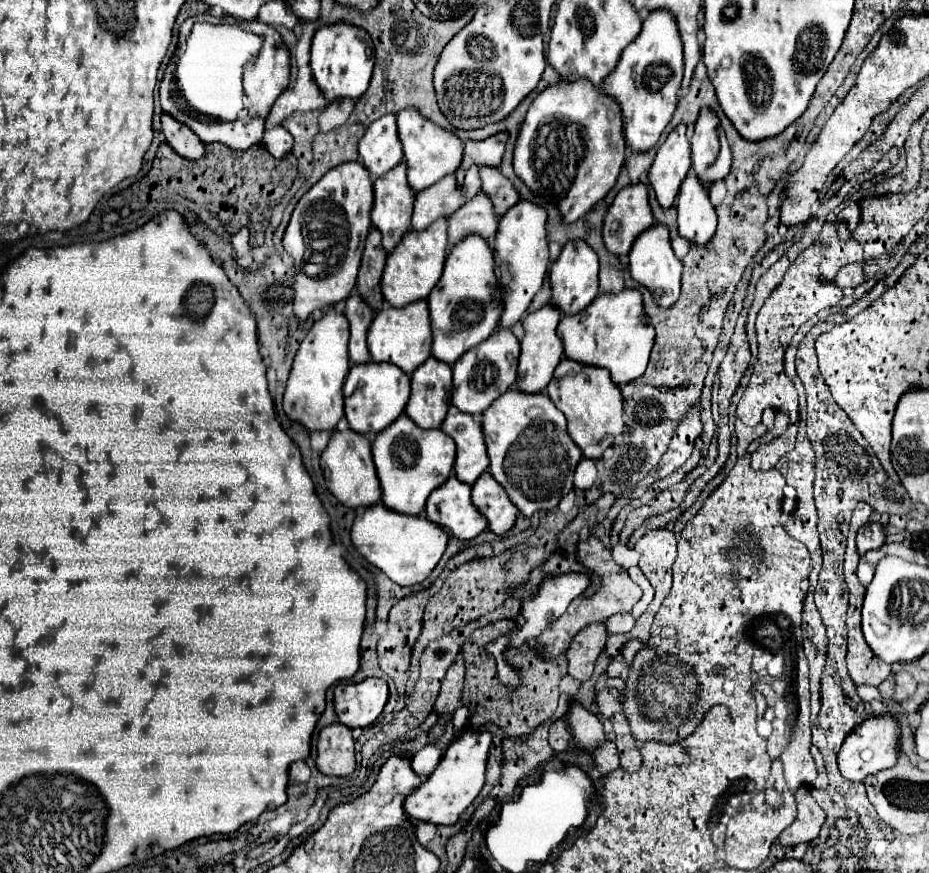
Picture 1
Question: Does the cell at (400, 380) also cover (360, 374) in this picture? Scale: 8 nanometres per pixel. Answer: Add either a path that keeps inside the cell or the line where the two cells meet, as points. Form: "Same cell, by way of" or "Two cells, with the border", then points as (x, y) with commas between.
Same cell, by way of (403, 381), (400, 398)

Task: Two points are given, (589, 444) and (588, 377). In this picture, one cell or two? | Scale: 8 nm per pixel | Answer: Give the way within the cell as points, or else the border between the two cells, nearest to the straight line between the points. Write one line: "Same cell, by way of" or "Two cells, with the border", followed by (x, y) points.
Same cell, by way of (592, 427)

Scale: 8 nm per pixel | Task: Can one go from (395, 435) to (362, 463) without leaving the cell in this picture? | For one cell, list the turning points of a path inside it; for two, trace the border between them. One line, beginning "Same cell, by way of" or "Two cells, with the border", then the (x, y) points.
Two cells, with the border (371, 439), (372, 458), (373, 463), (375, 464), (376, 474), (379, 478), (379, 483), (381, 486), (382, 502)

